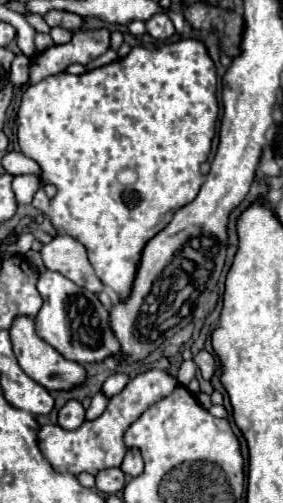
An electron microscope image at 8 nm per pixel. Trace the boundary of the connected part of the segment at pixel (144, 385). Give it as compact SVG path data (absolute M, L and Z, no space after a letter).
M147 370L139 376L135 376L123 388L123 392L115 394L109 400L107 410L99 418L83 422L77 430L65 430L59 424L41 426L39 434L37 434L37 444L41 448L43 458L53 466L55 472L61 472L61 474L71 472L75 476L79 476L81 472L89 472L89 474L97 476L97 472L101 472L101 470L117 468L123 462L123 456L127 452L125 444L123 444L123 432L127 430L127 426L133 420L137 420L151 404L169 396L177 388L177 384L179 384L177 378L165 370Z

